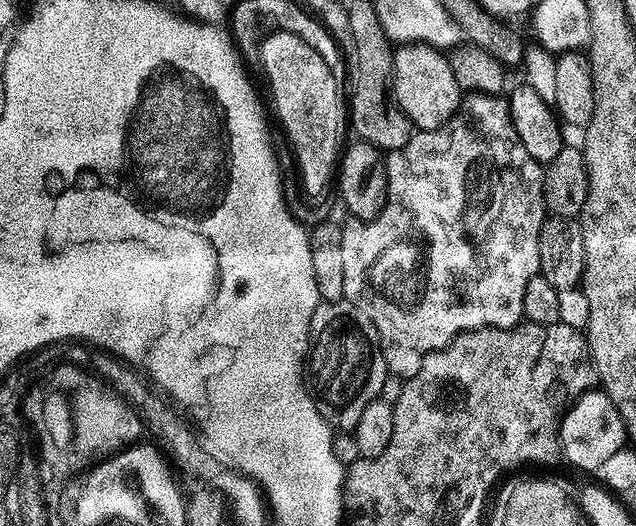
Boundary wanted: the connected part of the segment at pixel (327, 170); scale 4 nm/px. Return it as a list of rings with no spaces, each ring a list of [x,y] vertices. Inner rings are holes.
[[[269,31],[261,41],[261,69],[265,72],[265,81],[269,84],[269,97],[273,100],[273,109],[285,128],[285,137],[293,144],[293,153],[297,156],[297,169],[301,172],[301,185],[309,197],[317,197],[325,188],[330,188],[335,177],[335,166],[339,161],[337,140],[341,137],[341,117],[343,121],[343,93],[337,90],[338,74],[323,63],[323,55],[315,47],[307,47],[299,35]]]

